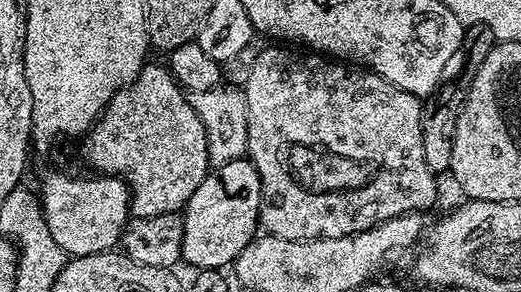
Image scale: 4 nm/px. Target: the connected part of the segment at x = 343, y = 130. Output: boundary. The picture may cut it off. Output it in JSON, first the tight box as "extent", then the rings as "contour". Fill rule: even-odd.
{"extent":[244,46,424,241],"contour":[[[270,46],[274,47],[264,48],[263,51],[251,61],[250,72],[246,75],[246,87],[244,86],[246,108],[248,109],[248,135],[246,137],[245,158],[249,159],[250,164],[258,170],[258,181],[262,191],[262,204],[260,205],[260,211],[258,213],[258,222],[261,230],[267,235],[274,235],[277,239],[287,239],[288,241],[344,238],[349,232],[350,225],[360,225],[360,220],[352,219],[352,212],[346,207],[342,207],[342,203],[338,203],[334,199],[310,199],[306,195],[302,195],[302,191],[297,191],[296,187],[290,187],[290,183],[286,183],[285,177],[282,176],[282,171],[278,171],[278,163],[274,163],[274,146],[278,144],[278,139],[282,139],[282,135],[286,135],[286,139],[306,139],[308,141],[309,139],[326,139],[326,143],[330,143],[330,147],[338,147],[338,151],[346,151],[346,155],[390,155],[392,153],[424,155],[424,149],[422,148],[423,100],[419,98],[419,96],[413,95],[410,91],[405,91],[396,85],[392,85],[388,80],[382,79],[379,75],[374,74],[373,71],[355,69],[345,62],[331,61],[329,58],[323,57],[318,53],[297,55],[294,51],[285,51],[285,49],[282,48],[285,46]]]}

